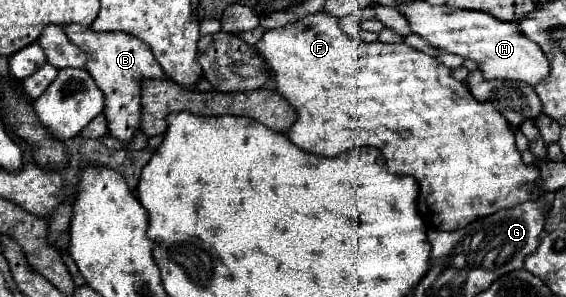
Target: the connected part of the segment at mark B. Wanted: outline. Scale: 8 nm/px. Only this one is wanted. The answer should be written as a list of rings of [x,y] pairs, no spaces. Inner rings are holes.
[[[70,23],[64,27],[68,39],[74,45],[80,45],[80,49],[88,55],[86,69],[94,77],[96,85],[104,93],[104,115],[108,119],[108,131],[112,137],[130,141],[134,131],[140,127],[140,83],[142,79],[160,79],[164,77],[164,71],[160,63],[156,63],[156,57],[152,55],[152,49],[134,35],[126,35],[124,31],[92,31],[90,27]]]

